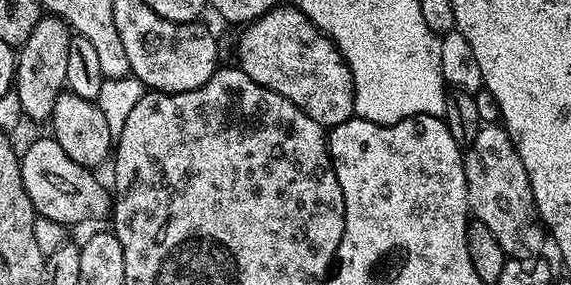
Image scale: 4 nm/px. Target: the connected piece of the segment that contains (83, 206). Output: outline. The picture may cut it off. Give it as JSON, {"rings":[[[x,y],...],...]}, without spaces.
{"rings":[[[52,137],[38,139],[20,155],[22,164],[22,180],[24,189],[32,201],[35,212],[48,221],[56,221],[63,225],[70,223],[86,223],[90,218],[98,219],[109,212],[112,207],[108,191],[102,188],[95,172],[89,167],[80,165],[60,149],[58,142]]]}

